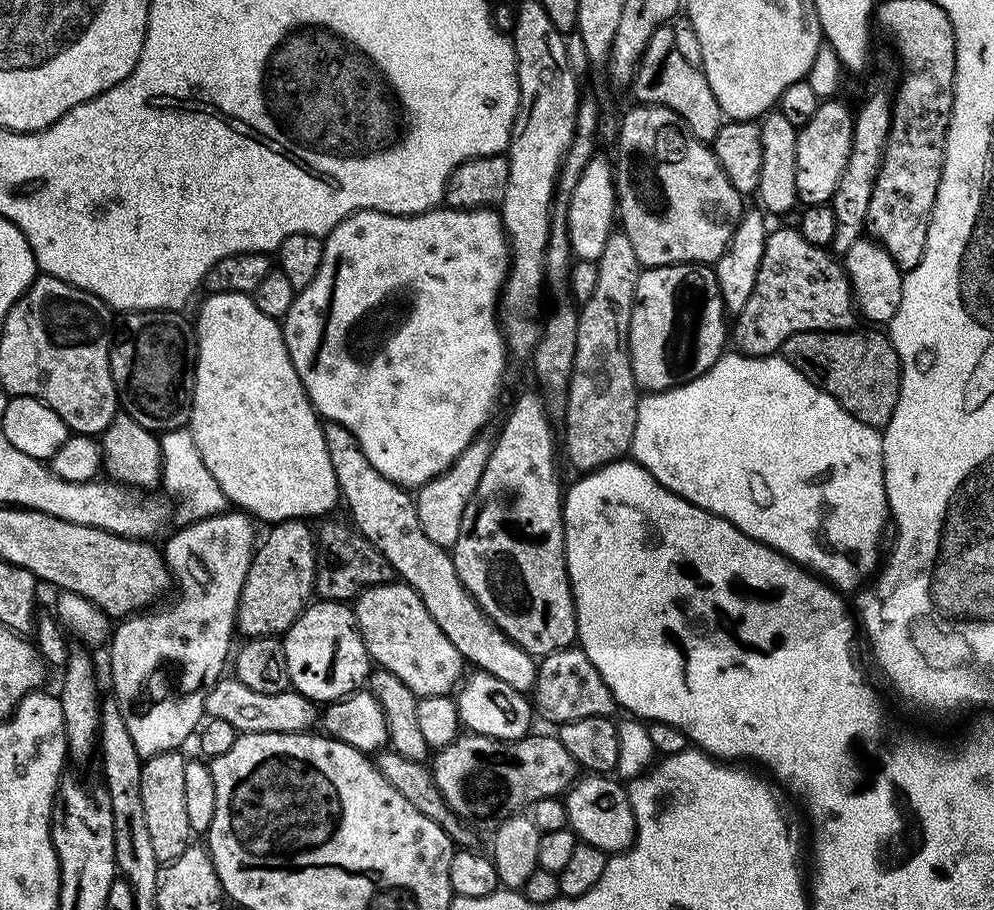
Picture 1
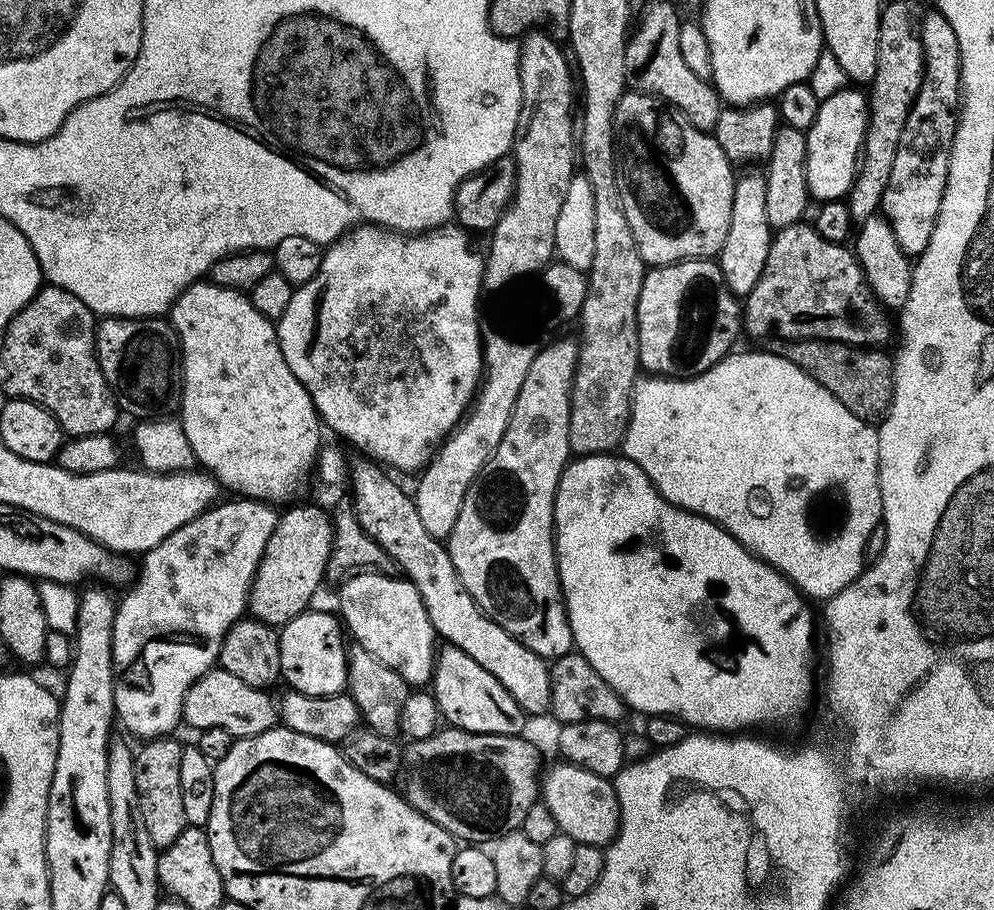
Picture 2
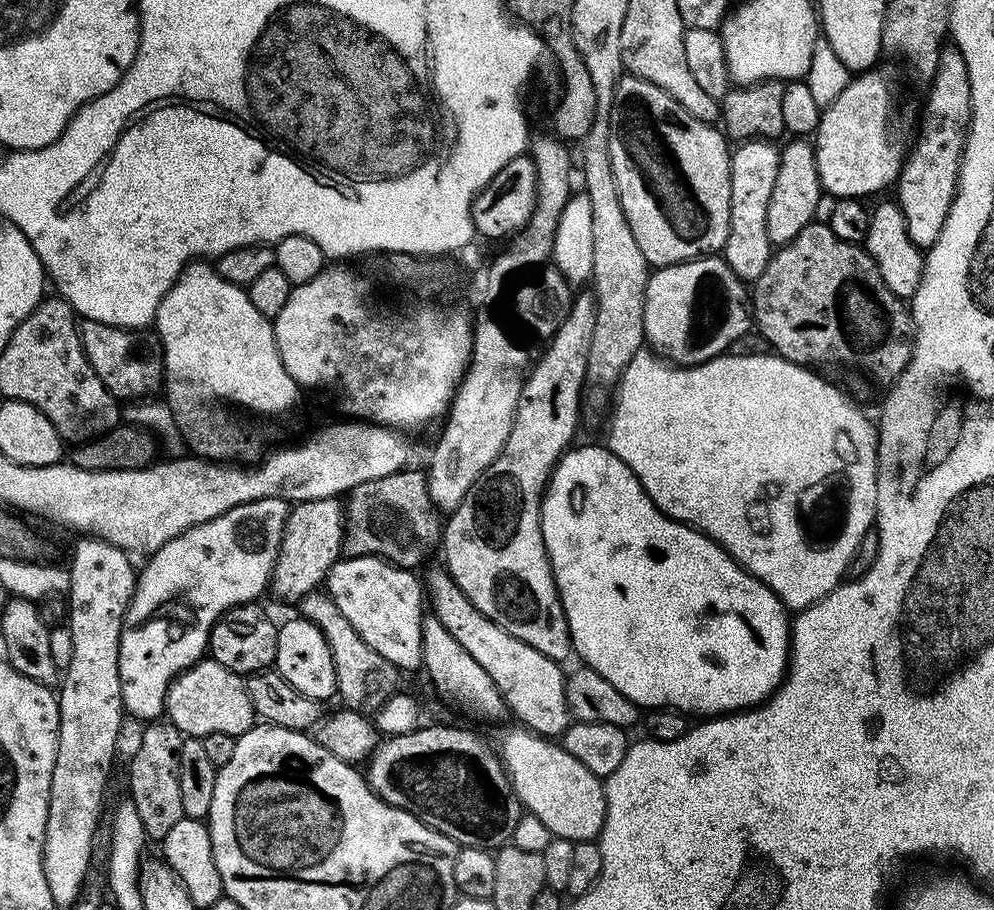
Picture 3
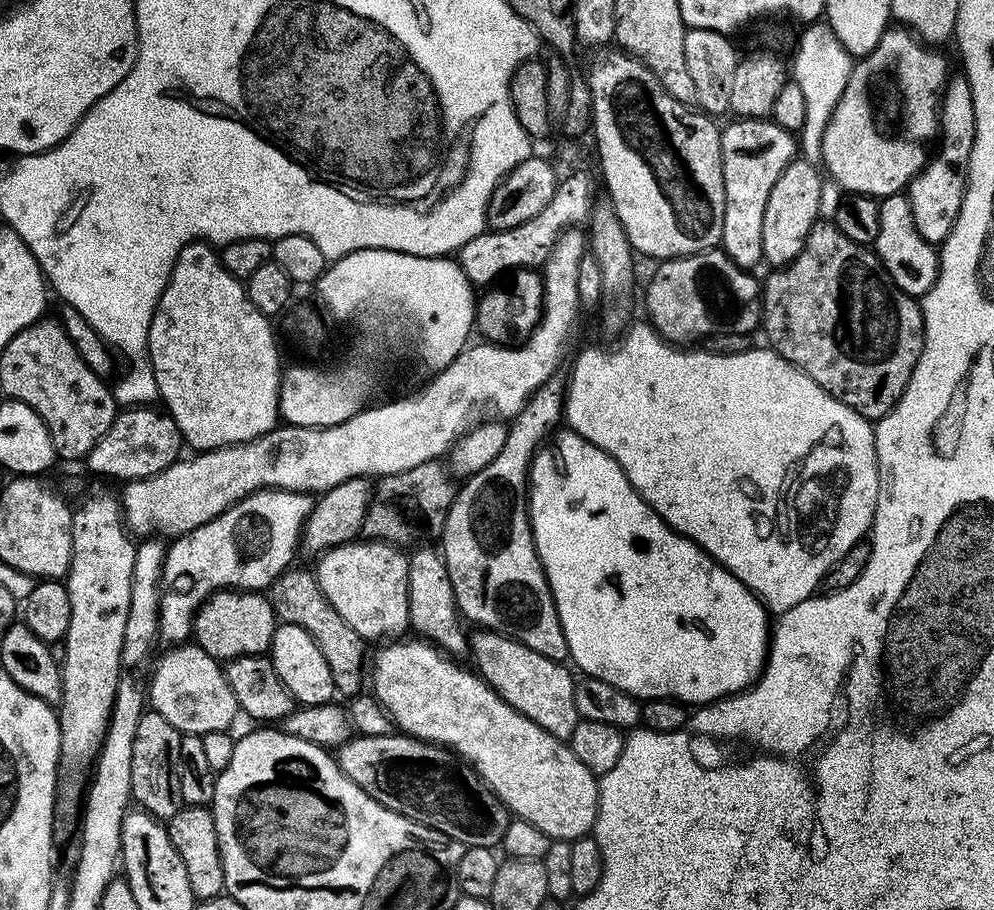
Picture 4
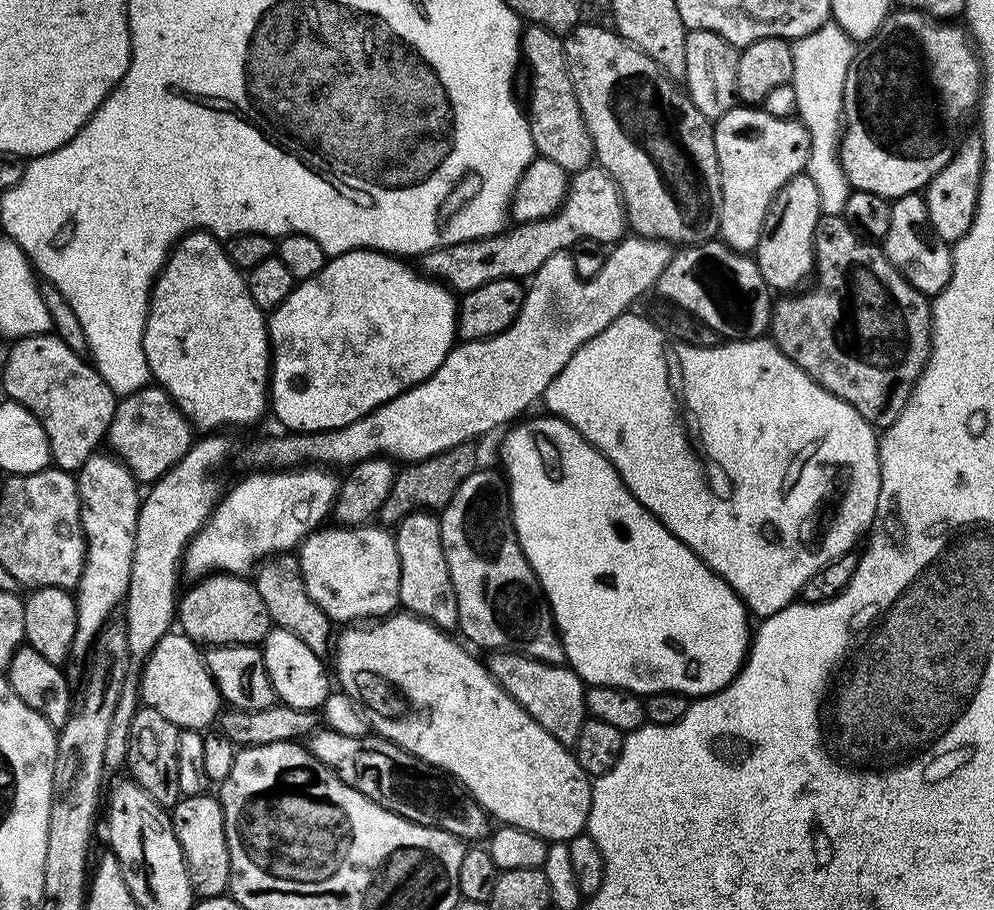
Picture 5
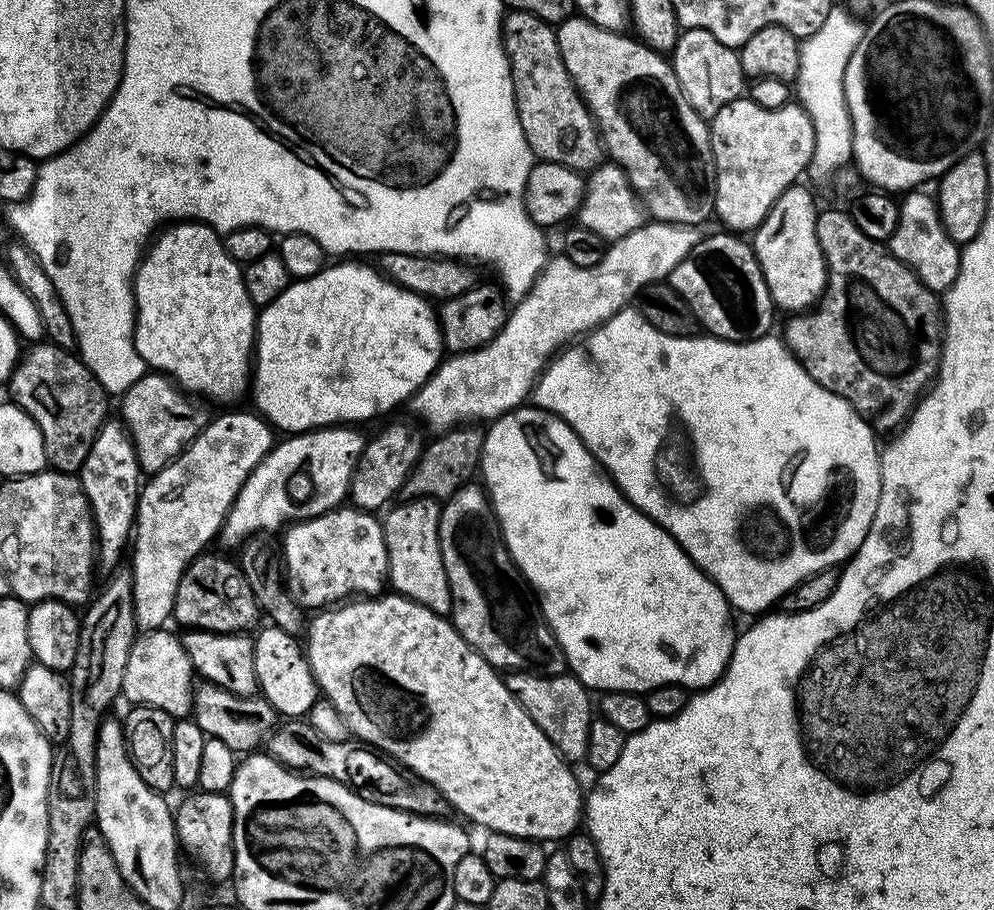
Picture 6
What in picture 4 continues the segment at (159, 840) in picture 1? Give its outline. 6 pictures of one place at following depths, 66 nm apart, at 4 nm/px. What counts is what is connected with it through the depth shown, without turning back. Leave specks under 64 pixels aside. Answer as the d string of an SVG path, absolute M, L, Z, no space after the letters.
M148 710L140 717L130 762L132 799L143 811L161 822L171 819L178 809L178 796L174 791L174 774L179 773L181 769L181 739L182 733L175 729L160 712Z

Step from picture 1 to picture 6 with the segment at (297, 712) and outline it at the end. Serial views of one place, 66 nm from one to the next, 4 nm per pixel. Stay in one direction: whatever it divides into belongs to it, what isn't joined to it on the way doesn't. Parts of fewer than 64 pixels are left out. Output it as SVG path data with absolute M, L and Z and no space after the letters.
M168 628L151 629L141 633L133 644L138 647L138 694L134 704L166 710L173 719L185 719L192 711L192 697L196 678L191 653L186 652L179 638Z

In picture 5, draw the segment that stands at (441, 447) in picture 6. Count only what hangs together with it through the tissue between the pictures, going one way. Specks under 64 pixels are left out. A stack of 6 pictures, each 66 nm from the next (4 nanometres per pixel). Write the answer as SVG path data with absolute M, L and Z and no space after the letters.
M471 443L459 444L425 460L405 463L395 473L393 485L386 495L386 502L382 504L378 513L379 523L384 526L396 526L400 520L415 512L443 510L450 498L454 498L462 482L466 482L466 478L470 478L470 474L477 471L476 452L472 447Z

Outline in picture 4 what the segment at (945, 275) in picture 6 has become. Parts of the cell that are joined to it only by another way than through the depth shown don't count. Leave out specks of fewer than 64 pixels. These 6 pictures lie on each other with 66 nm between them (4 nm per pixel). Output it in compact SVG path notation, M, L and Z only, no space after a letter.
M907 195L886 196L880 200L880 221L874 251L887 276L896 283L898 290L908 296L922 298L936 284L936 275L940 273L940 257L933 244L918 234Z

